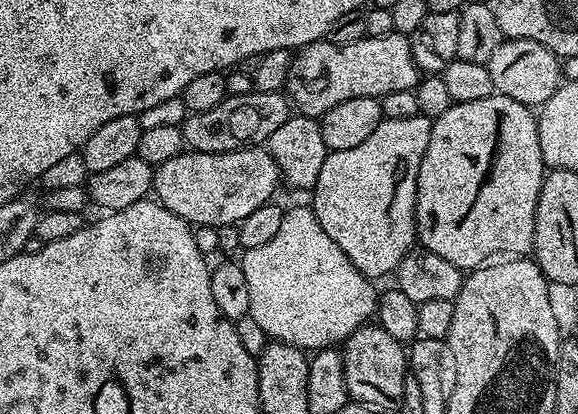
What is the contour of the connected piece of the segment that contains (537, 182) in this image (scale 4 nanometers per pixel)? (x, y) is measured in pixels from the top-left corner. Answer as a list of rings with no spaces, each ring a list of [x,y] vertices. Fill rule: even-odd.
[[[501,94],[485,97],[485,101],[469,101],[468,103],[452,103],[449,110],[441,113],[431,124],[429,146],[425,149],[425,157],[421,157],[421,173],[417,173],[417,201],[415,202],[415,237],[418,246],[429,253],[437,253],[437,257],[445,257],[452,265],[460,269],[482,267],[496,257],[523,257],[535,246],[535,214],[537,213],[537,197],[541,193],[541,185],[545,174],[545,164],[541,157],[541,141],[539,140],[539,121],[536,112],[530,107],[521,105],[521,101],[513,101],[513,97]]]

